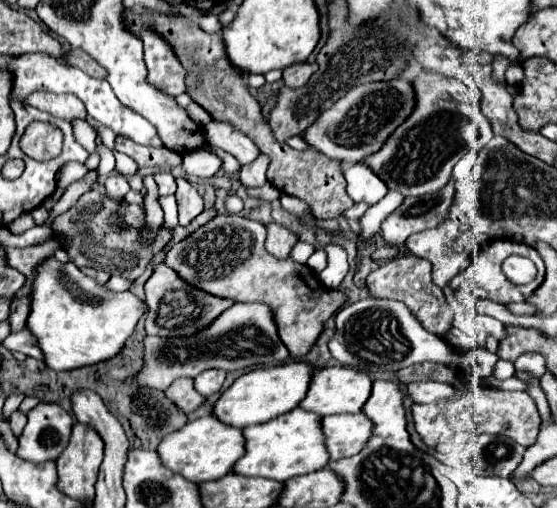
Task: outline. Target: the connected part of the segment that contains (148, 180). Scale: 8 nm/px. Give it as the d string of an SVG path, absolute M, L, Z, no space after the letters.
M147 175L143 179L145 187L147 187L147 197L145 197L145 211L147 211L147 225L149 225L149 239L151 235L155 235L155 229L163 223L163 211L157 203L159 191L157 191L157 183L153 179L153 175Z

